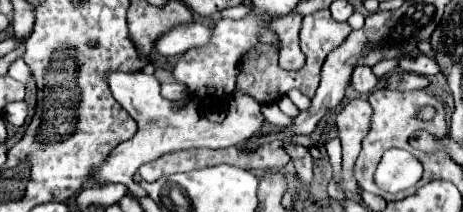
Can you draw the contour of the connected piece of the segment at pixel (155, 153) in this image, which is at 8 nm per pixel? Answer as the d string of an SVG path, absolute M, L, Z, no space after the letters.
M110 73L110 89L114 99L128 111L128 115L138 123L138 131L132 139L126 143L120 143L110 151L106 157L106 163L102 167L94 167L90 173L90 183L100 185L100 183L122 183L130 187L134 173L138 171L140 165L150 163L166 153L182 151L182 149L192 149L192 147L210 147L210 149L224 149L238 145L246 139L252 139L260 133L262 127L262 113L260 105L256 99L250 99L250 95L244 94L237 88L233 91L232 97L226 107L226 119L222 123L208 121L204 117L204 107L200 101L190 97L184 97L182 101L170 101L162 97L160 93L160 83L156 81L154 75L146 73Z

